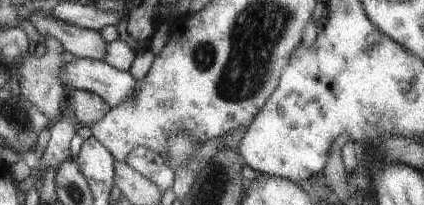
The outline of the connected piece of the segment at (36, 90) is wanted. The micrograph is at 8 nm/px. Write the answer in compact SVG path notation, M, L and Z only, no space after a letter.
M49 37L45 40L47 53L38 58L33 51L26 53L25 58L18 66L18 78L20 83L20 92L38 110L45 114L50 122L54 123L60 119L60 101L68 96L68 88L61 82L61 74L64 63L61 59L61 54L64 52L62 43L54 37Z

